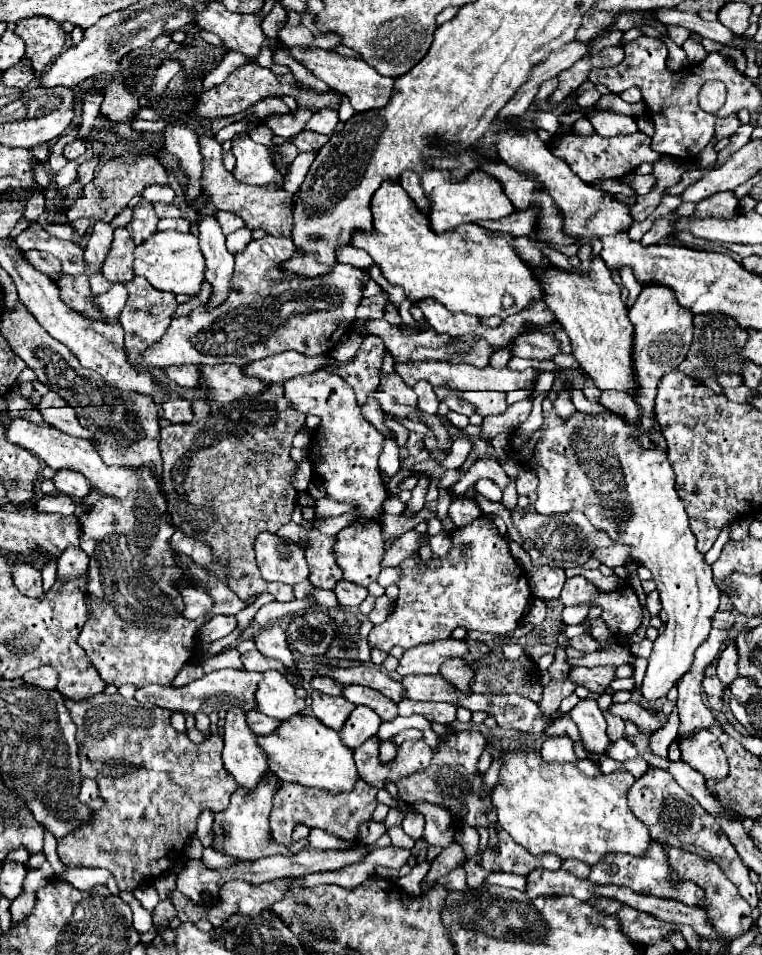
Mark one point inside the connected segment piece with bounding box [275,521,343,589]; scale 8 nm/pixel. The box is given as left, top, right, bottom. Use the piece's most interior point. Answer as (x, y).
(323, 572)

